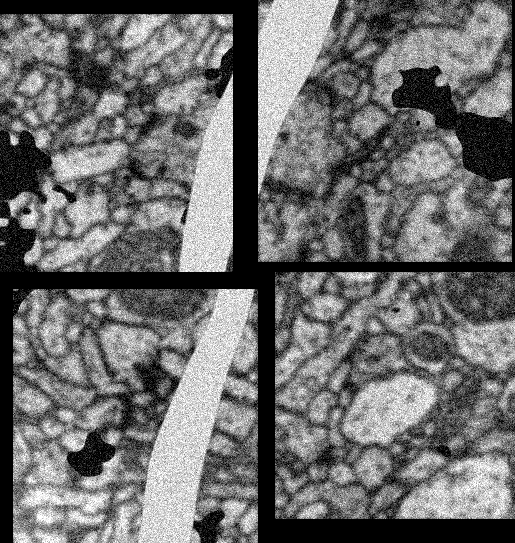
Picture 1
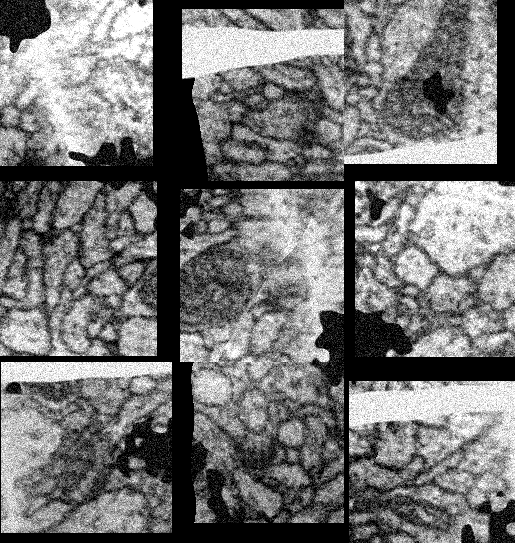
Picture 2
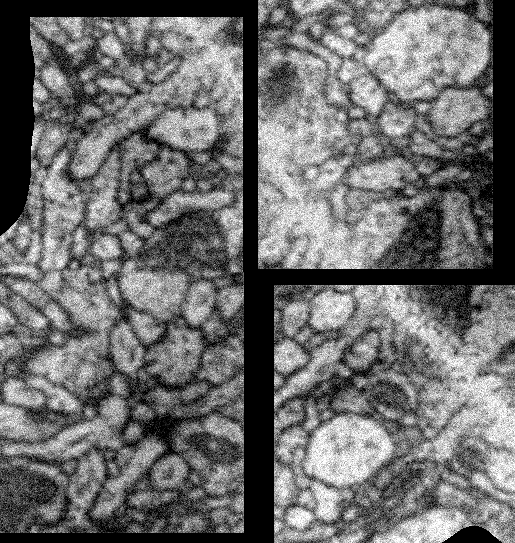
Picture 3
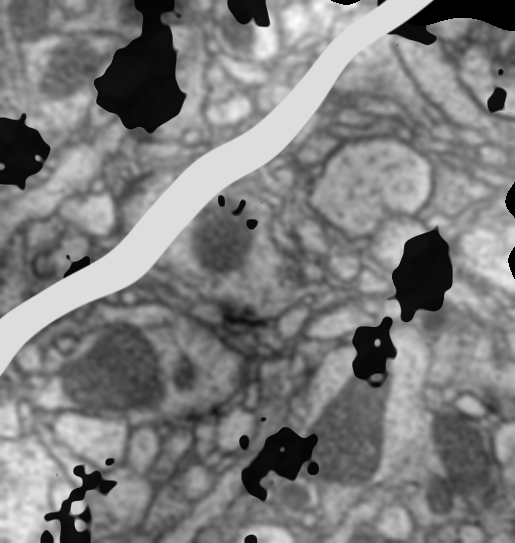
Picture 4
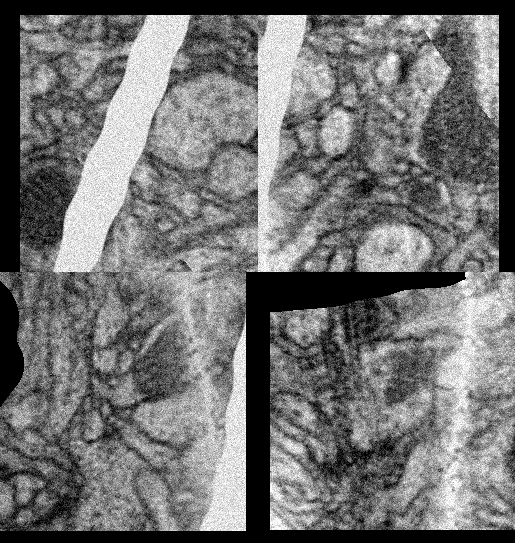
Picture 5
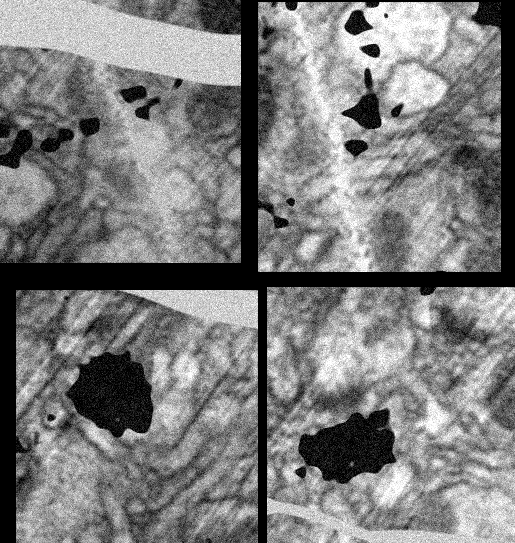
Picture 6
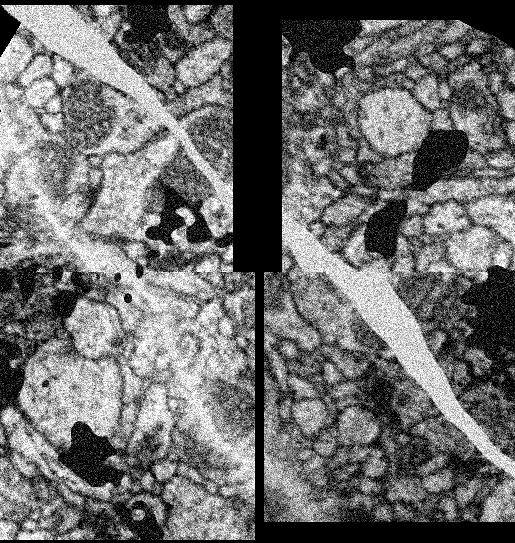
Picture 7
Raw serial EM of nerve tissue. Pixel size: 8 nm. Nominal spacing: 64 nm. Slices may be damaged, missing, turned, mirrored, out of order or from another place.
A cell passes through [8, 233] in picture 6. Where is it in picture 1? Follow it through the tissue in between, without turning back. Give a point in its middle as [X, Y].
[376, 467]

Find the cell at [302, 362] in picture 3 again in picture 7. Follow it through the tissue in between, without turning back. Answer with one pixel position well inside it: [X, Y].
[447, 216]

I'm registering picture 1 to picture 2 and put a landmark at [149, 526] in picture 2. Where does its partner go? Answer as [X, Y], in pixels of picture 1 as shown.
[514, 483]

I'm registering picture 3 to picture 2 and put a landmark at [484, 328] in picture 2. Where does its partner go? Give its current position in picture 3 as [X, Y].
[432, 154]

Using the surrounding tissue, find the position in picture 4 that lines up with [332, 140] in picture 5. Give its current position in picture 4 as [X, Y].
[226, 437]

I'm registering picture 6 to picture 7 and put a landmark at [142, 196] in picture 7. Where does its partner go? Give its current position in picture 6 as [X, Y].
[399, 230]

